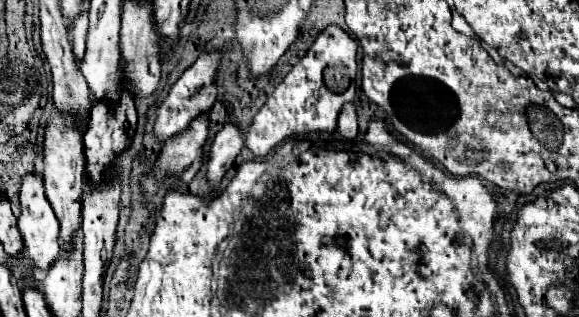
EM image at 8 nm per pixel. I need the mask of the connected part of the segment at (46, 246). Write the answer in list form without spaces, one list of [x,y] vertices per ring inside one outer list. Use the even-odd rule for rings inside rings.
[[[31,171],[31,173],[23,175],[19,201],[21,201],[21,215],[19,215],[17,225],[19,225],[19,231],[23,235],[25,251],[27,251],[29,259],[33,259],[33,263],[39,269],[47,269],[61,253],[61,247],[59,247],[59,221],[55,219],[55,211],[53,211],[53,207],[49,205],[47,197],[45,197],[43,177],[37,171]]]

